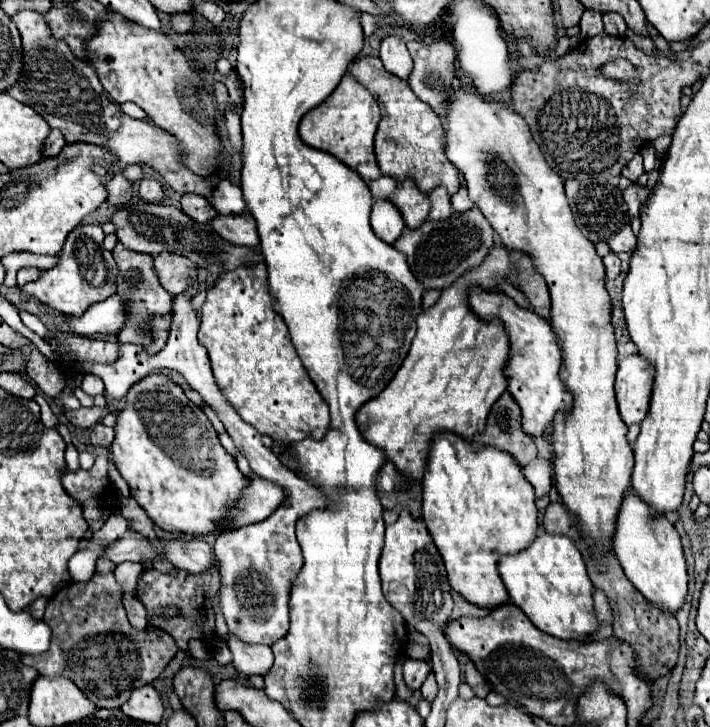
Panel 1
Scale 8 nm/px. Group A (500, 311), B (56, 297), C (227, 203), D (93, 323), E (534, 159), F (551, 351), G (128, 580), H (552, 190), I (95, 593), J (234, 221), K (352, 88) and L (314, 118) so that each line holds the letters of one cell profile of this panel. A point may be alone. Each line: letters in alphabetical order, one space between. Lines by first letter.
A F
B
C
D
E H
G
I
J
K L

